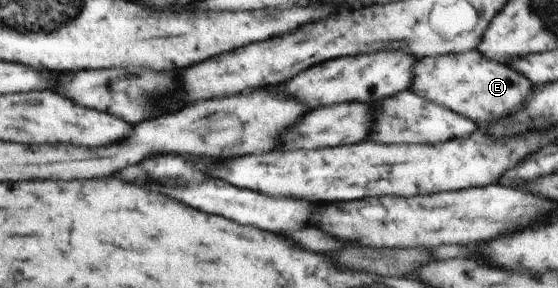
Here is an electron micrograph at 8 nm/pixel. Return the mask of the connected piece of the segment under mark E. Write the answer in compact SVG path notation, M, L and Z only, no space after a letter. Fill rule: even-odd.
M470 51L460 55L440 55L440 57L422 57L414 65L412 91L424 99L448 107L472 121L490 123L505 119L504 115L513 114L522 107L523 101L531 95L534 86L520 72L508 65L488 61L482 53Z

